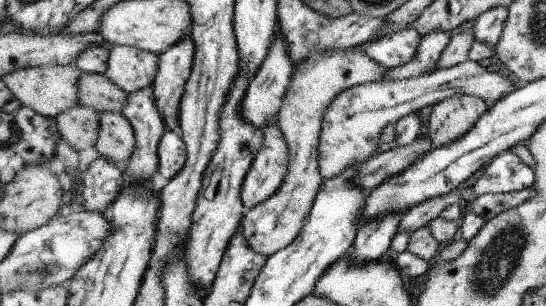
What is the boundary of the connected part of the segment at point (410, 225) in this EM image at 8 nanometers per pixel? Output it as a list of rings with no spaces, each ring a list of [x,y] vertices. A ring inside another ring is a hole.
[[[453,190],[449,194],[437,196],[437,198],[429,198],[421,204],[417,204],[414,208],[405,211],[401,222],[399,222],[399,232],[413,232],[414,230],[425,227],[434,218],[441,217],[447,206],[453,206],[463,201],[463,193]]]

